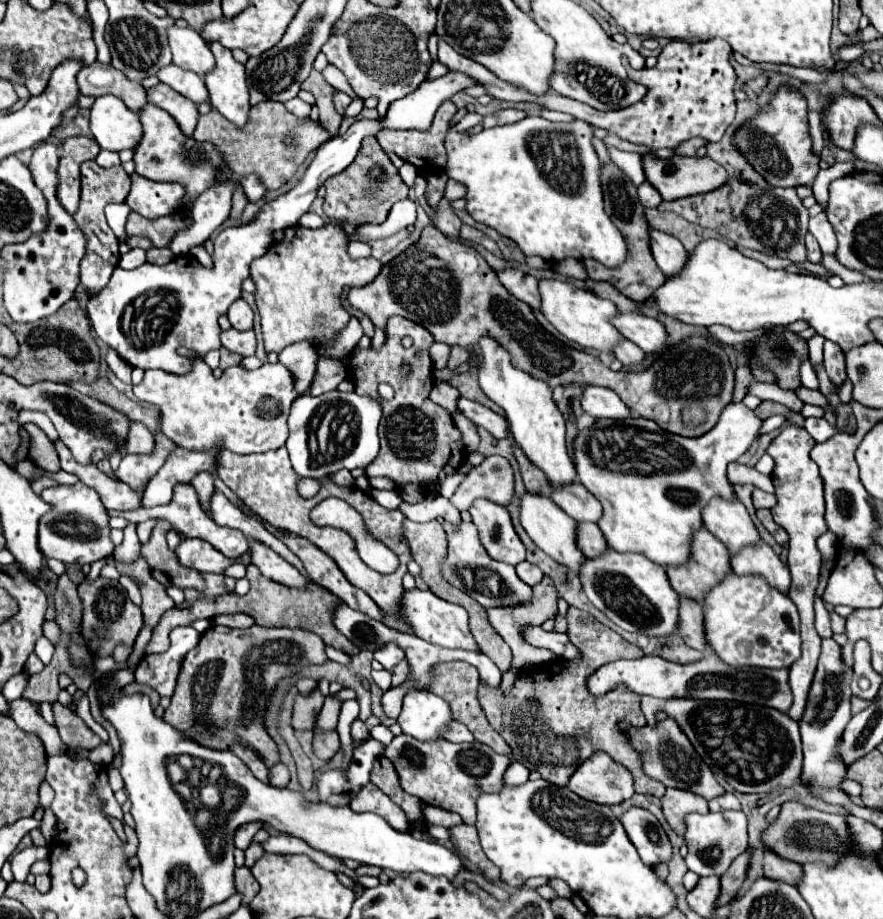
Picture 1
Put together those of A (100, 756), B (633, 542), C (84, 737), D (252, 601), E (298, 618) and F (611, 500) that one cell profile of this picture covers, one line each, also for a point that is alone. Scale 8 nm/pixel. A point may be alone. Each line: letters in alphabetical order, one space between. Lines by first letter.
A
B F
C
D E

